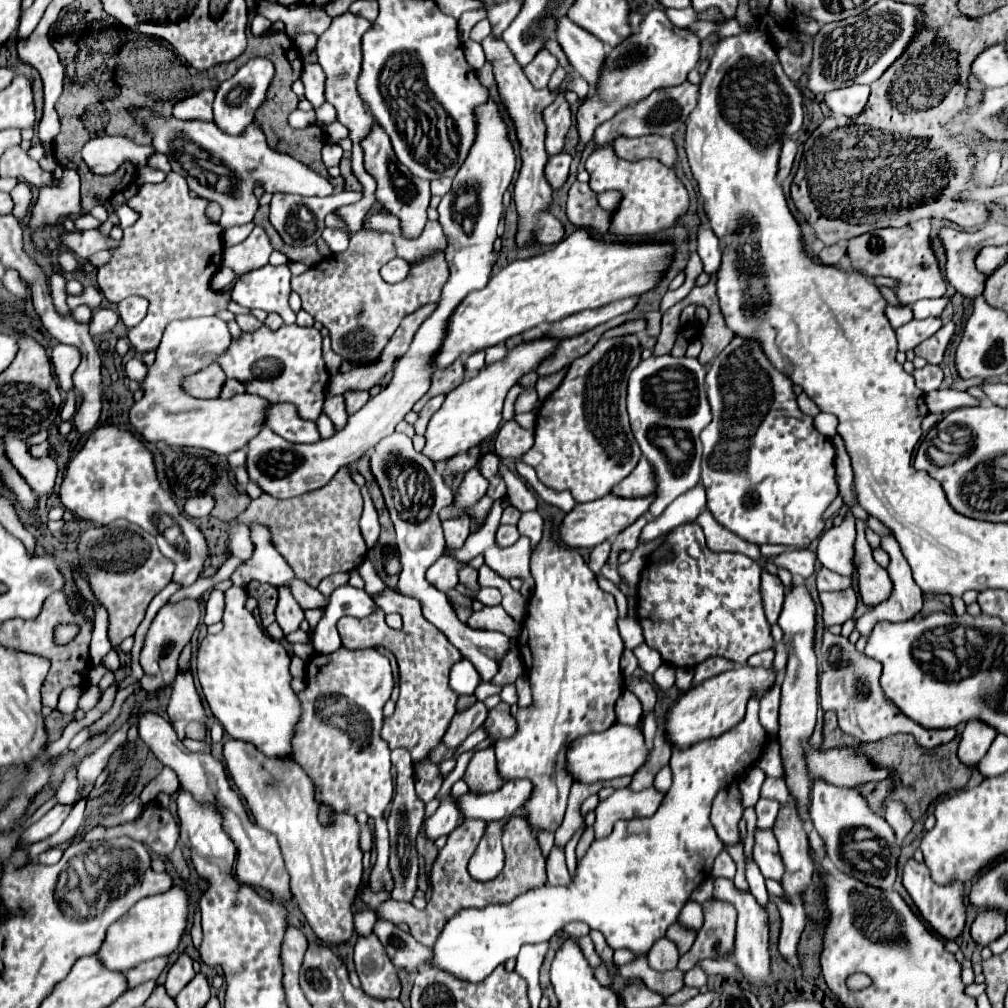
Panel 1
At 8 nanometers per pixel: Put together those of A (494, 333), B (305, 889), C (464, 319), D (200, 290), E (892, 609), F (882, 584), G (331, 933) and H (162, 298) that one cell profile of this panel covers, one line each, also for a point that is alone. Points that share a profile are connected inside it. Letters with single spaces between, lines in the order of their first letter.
A C
B G
D H
E
F

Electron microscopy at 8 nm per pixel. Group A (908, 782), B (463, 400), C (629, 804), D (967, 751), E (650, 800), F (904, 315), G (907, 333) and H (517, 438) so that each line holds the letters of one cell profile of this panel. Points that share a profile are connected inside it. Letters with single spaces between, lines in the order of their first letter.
A
B
C E
D
F
G
H

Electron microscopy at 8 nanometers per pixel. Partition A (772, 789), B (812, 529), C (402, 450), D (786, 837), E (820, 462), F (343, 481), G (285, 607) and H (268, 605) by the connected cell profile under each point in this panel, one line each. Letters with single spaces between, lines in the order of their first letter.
A
B E
C
D
F
G
H

